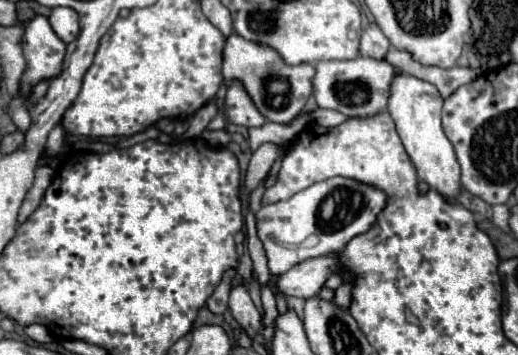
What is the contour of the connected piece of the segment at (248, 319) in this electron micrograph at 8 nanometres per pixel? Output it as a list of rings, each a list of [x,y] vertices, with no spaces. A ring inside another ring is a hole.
[[[243,285],[231,289],[229,307],[231,307],[231,313],[233,313],[235,321],[247,333],[247,337],[255,339],[257,331],[261,329],[261,313],[253,305],[253,301],[251,301],[251,297],[249,297],[249,293],[247,293],[247,289]]]

